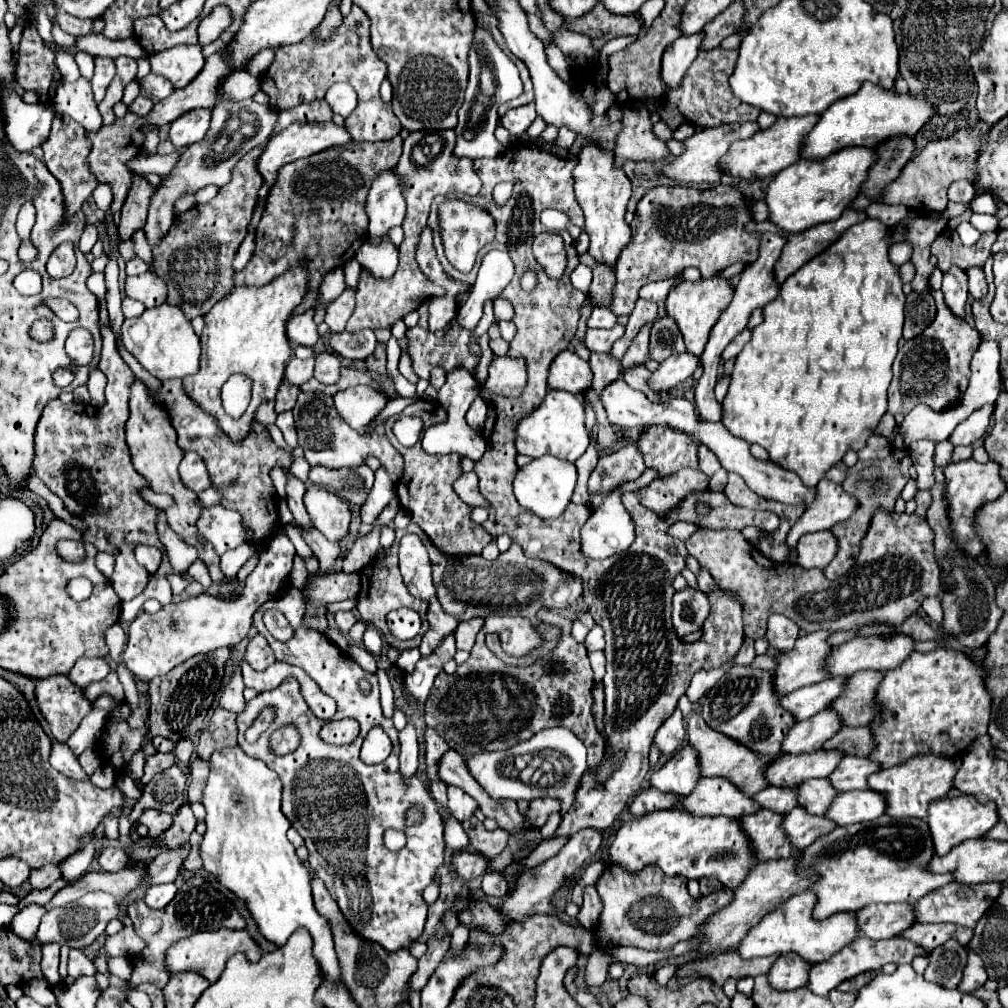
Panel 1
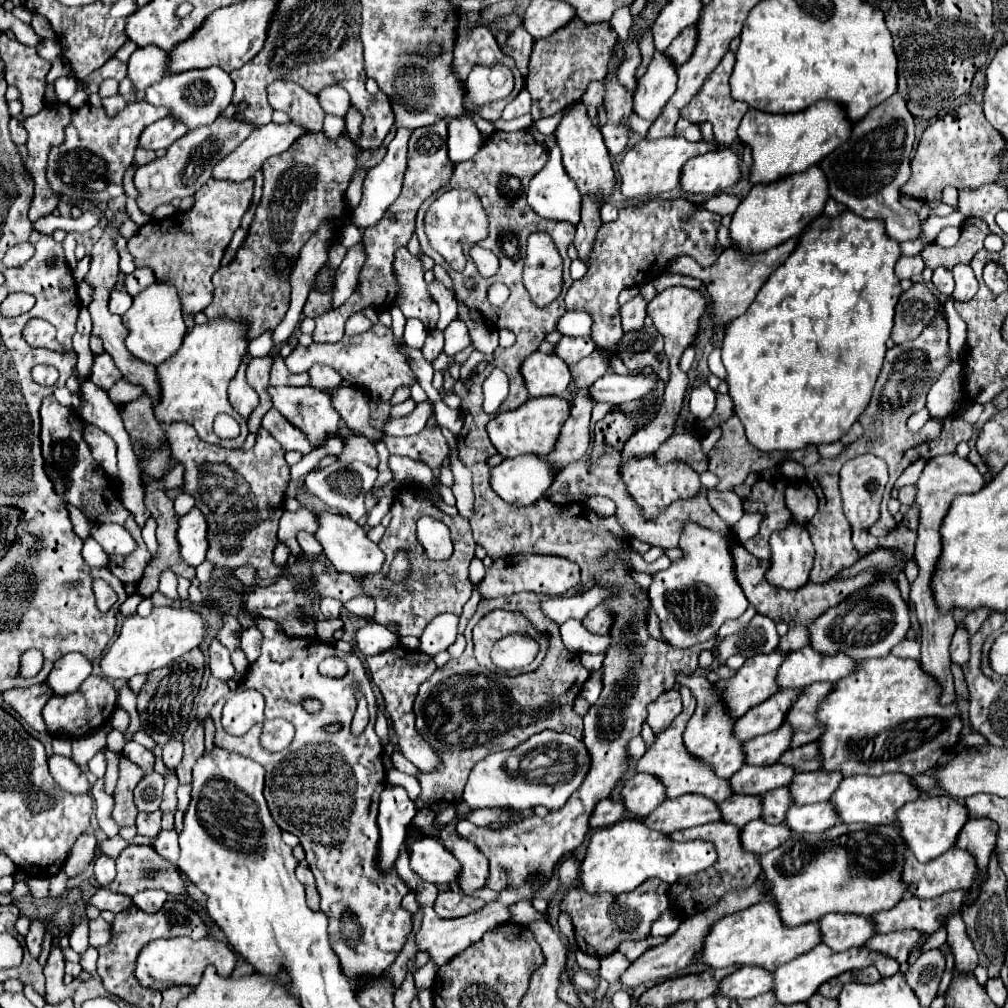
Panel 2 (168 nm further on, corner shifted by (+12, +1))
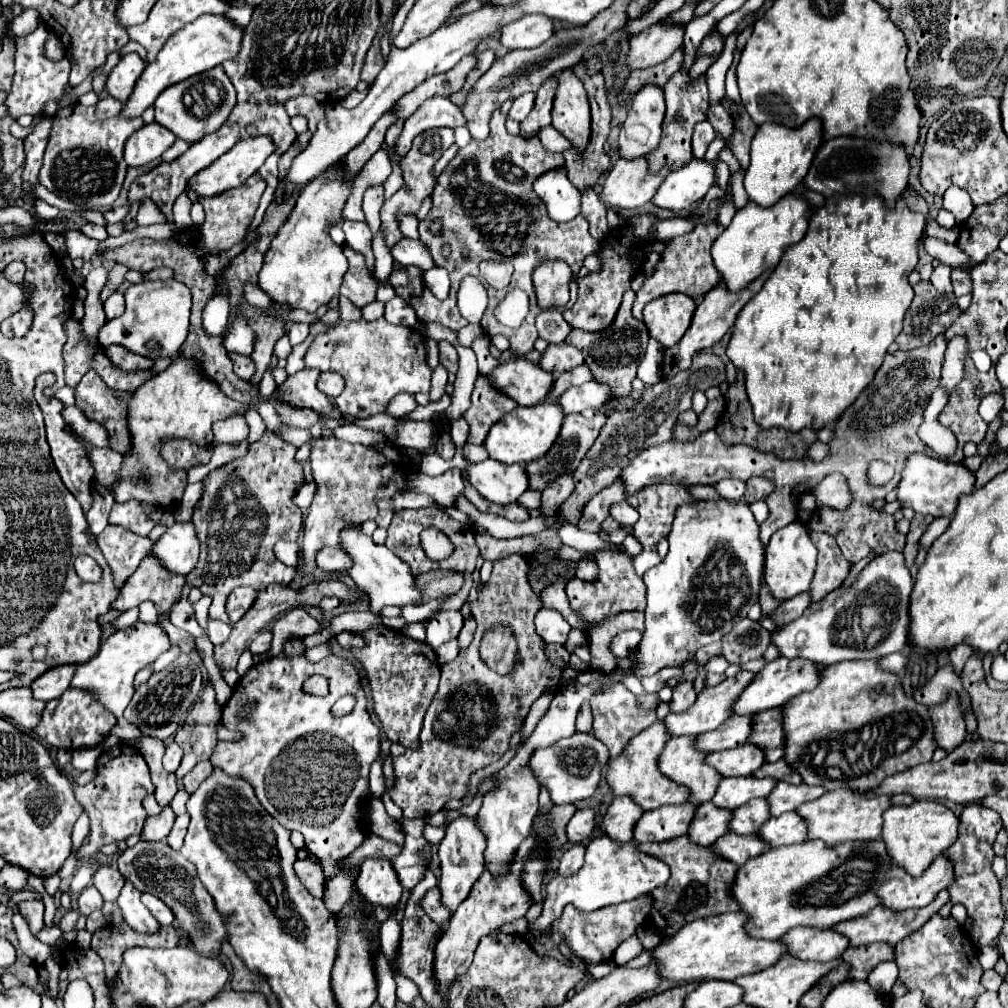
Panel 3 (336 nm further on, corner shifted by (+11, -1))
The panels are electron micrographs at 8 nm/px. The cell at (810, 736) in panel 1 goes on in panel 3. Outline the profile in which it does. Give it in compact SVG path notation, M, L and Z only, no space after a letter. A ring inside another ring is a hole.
M746 743L736 749L716 751L708 755L706 761L708 765L716 767L724 777L754 775L754 771L764 763L764 751L760 751L760 747L752 747L752 743Z

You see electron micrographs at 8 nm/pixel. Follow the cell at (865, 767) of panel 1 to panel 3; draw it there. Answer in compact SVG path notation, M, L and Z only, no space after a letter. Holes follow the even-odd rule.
M780 781L776 785L776 789L768 795L768 803L770 803L770 813L772 817L778 817L786 811L796 811L796 807L800 807L802 803L814 801L820 795L826 793L826 787L808 787L804 783L800 785L790 785L786 781Z

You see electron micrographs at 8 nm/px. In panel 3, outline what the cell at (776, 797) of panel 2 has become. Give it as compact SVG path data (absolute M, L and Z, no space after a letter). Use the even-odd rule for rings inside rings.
M752 799L744 807L734 809L734 817L730 821L730 829L748 835L760 831L760 827L768 821L768 801L766 799Z

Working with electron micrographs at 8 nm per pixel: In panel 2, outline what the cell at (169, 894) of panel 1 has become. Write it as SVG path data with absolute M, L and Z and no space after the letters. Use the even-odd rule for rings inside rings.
M147 889L147 891L141 891L141 893L137 893L135 897L133 897L133 901L135 901L135 905L139 907L139 909L143 909L143 911L147 911L147 913L157 913L161 907L163 907L163 903L167 901L167 893L163 893L161 889Z

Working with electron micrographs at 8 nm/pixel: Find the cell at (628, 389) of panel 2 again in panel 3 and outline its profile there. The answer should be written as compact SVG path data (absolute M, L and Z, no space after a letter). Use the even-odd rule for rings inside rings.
M590 381L580 387L570 387L560 397L560 407L564 413L582 413L584 409L600 409L614 399L612 389L606 383Z

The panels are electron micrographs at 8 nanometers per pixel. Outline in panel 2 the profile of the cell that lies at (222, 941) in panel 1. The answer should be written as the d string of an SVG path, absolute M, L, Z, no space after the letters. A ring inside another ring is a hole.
M189 937L155 939L141 949L133 975L139 981L139 985L151 987L155 991L165 991L173 985L193 985L193 987L199 985L207 965L215 965L219 975L229 977L235 969L235 963L237 963L237 955L229 949L229 945L211 937L205 937L199 941L193 941Z

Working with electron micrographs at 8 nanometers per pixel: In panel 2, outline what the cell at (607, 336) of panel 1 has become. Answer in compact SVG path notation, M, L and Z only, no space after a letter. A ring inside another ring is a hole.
M561 337L553 353L559 355L567 365L573 365L575 361L581 361L593 351L595 351L595 343L591 341L591 337Z

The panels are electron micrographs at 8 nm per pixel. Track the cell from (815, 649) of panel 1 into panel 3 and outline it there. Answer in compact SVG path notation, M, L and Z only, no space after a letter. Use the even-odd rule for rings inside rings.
M740 671L736 677L722 681L720 685L706 687L696 703L684 713L670 713L664 723L672 735L700 735L720 727L732 715L732 703L740 697L740 691L752 683L752 671Z

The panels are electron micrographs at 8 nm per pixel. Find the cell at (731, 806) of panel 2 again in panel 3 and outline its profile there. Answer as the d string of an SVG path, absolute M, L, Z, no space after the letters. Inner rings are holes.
M712 801L702 803L696 809L688 835L698 845L712 845L716 839L720 839L720 835L728 833L730 817L732 817L732 811L724 811L722 807L716 807Z

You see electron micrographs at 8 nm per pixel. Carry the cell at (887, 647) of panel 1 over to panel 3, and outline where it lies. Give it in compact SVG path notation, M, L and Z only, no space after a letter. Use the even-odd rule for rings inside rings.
M778 657L776 661L770 661L762 671L756 673L754 681L744 689L744 693L736 701L734 713L736 715L750 715L750 713L760 713L760 711L772 709L772 707L780 707L788 699L792 699L804 691L812 691L812 687L816 687L816 683L820 683L820 667L816 663L812 663L810 659Z

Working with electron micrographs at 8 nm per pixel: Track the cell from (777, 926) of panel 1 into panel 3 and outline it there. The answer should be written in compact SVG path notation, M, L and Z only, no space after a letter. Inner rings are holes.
M744 911L724 913L708 919L696 919L684 925L676 935L660 941L654 949L654 959L660 963L660 975L674 983L694 983L710 979L734 981L742 975L764 971L784 957L784 947L778 941L756 939L746 931L748 915Z

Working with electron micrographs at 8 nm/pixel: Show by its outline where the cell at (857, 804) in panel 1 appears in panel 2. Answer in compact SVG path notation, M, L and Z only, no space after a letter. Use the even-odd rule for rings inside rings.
M815 803L815 805L803 805L797 807L793 805L785 813L783 821L793 833L821 833L835 825L835 813L831 813L831 805L825 803Z

